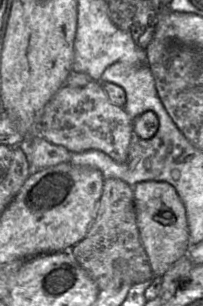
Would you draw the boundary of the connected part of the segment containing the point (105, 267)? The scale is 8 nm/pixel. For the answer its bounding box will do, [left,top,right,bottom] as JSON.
[70,179,153,290]

